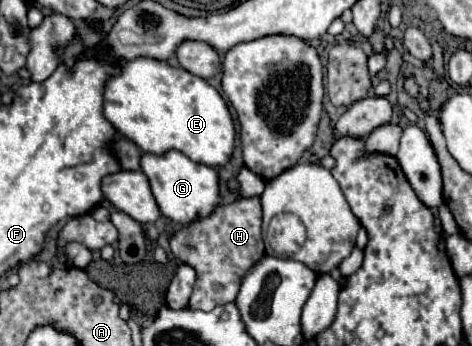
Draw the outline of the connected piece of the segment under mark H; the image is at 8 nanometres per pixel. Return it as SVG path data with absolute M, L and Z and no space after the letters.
M243 198L233 204L219 206L209 216L199 218L175 232L169 244L175 258L197 270L197 282L189 300L191 310L209 312L219 304L235 302L241 278L249 266L265 254L261 238L261 200Z

